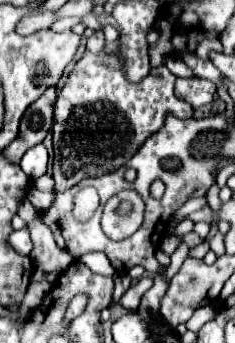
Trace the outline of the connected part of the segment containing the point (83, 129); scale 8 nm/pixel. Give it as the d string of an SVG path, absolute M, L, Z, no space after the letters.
M97 30L95 36L87 40L87 48L83 52L83 58L75 64L73 72L69 74L67 86L59 92L57 104L55 104L55 122L53 122L53 148L55 148L55 160L53 160L53 180L55 180L55 192L65 192L79 184L85 176L101 176L115 172L123 164L129 162L129 158L139 150L139 146L155 134L165 118L169 114L177 118L191 118L193 106L185 104L185 100L177 98L175 88L175 76L165 66L151 68L151 72L141 82L129 82L123 72L123 60L119 52L107 52L103 32Z

